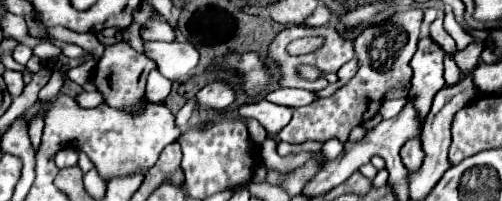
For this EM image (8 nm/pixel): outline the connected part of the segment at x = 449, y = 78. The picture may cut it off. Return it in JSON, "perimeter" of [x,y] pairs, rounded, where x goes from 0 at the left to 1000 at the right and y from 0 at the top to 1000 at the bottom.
{"perimeter":[[[888,274],[884,323],[888,323],[888,353],[884,353],[888,433],[900,433],[900,423],[908,423],[916,403],[916,343],[908,333],[908,303],[900,294],[900,274]]]}

